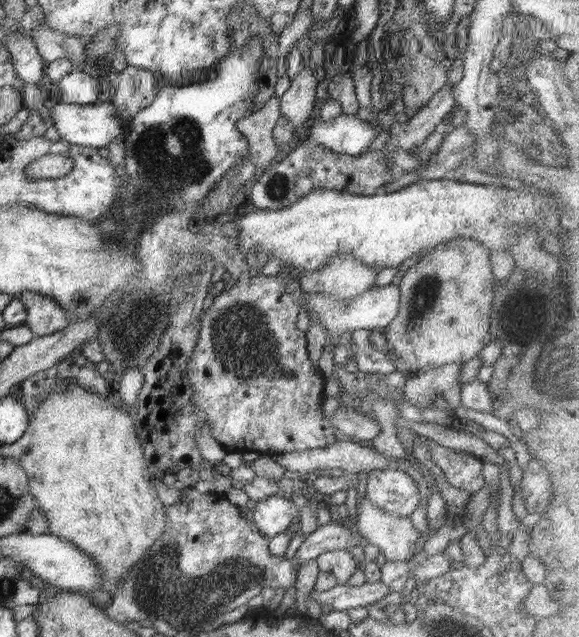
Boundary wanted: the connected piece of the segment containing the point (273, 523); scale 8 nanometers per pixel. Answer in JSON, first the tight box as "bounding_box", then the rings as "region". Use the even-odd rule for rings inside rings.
{"bounding_box":[252,494,304,539],"region":[[[272,494],[257,502],[253,508],[252,520],[261,534],[272,539],[287,532],[292,520],[304,512],[283,494]]]}

